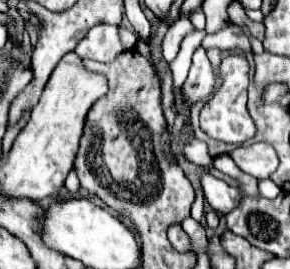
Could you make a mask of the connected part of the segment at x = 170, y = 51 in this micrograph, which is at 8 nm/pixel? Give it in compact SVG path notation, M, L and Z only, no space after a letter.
M179 17L179 19L169 27L169 31L165 33L163 43L161 43L163 59L165 59L167 63L171 63L171 61L177 57L179 45L181 45L183 37L187 35L187 31L191 31L191 29L193 29L193 25L191 25L189 17Z

